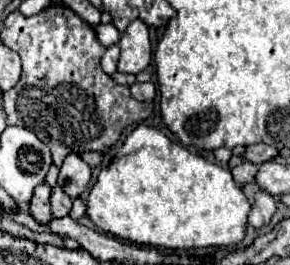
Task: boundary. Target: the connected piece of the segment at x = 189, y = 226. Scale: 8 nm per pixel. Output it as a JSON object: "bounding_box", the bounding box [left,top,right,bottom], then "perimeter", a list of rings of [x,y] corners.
{"bounding_box":[88,125,252,249],"perimeter":[[[138,125],[126,139],[108,167],[102,167],[96,185],[88,195],[88,217],[102,231],[114,237],[130,239],[138,245],[166,247],[166,249],[200,249],[200,247],[228,247],[244,239],[246,219],[252,205],[234,183],[232,173],[222,165],[194,155],[182,145],[170,141],[154,127]]]}

